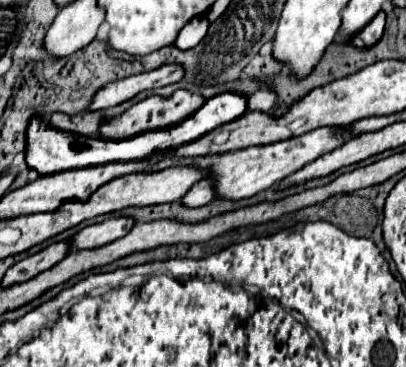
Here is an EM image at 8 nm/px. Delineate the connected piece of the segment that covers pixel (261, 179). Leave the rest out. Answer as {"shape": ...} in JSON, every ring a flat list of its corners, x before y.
{"shape":[[319,127,317,131,309,131,309,135,301,135,297,139,287,139,281,143,271,143,265,147,249,147,245,151,229,151,225,155,207,155,203,159,163,159,149,171,159,171,173,165,197,165,197,167,209,167,211,175,215,179,217,197,225,199,245,199,251,197,263,189,269,189,277,181,283,181,293,171,305,167,305,163,311,163,313,159,335,151,341,147,341,143,347,143,349,139,355,139,357,135,341,135,341,127]]}

